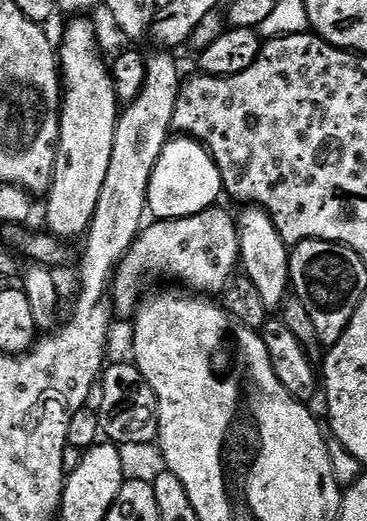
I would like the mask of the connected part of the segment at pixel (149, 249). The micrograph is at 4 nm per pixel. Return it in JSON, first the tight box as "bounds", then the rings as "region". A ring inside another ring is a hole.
{"bounds":[114,207,241,313],"region":[[[210,207],[202,214],[194,214],[190,218],[157,219],[156,224],[149,223],[141,231],[115,270],[114,308],[117,313],[128,312],[132,307],[137,307],[140,283],[151,276],[172,275],[184,284],[201,288],[204,291],[201,293],[204,294],[225,291],[226,285],[233,279],[232,271],[241,263],[240,230],[237,217],[231,216],[226,209],[220,207]]]}

